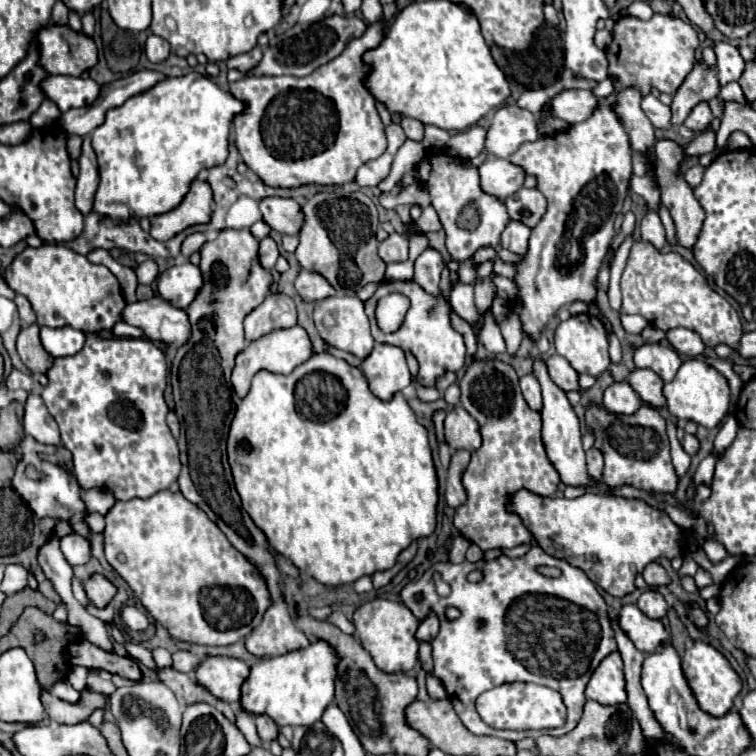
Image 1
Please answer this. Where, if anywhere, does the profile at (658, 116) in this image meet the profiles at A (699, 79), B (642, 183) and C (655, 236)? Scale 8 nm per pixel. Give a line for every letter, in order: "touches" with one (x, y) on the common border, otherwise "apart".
A: touches (670, 117)
B: apart
C: apart

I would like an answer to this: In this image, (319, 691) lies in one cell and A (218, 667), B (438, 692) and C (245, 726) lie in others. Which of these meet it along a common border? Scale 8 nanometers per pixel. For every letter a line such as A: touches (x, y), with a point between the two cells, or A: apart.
A: touches (243, 683)
B: apart
C: touches (246, 711)

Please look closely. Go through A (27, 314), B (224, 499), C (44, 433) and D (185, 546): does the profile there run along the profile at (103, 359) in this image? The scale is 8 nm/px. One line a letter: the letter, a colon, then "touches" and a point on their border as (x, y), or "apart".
A: apart
B: touches (168, 370)
C: touches (52, 417)
D: touches (145, 497)

